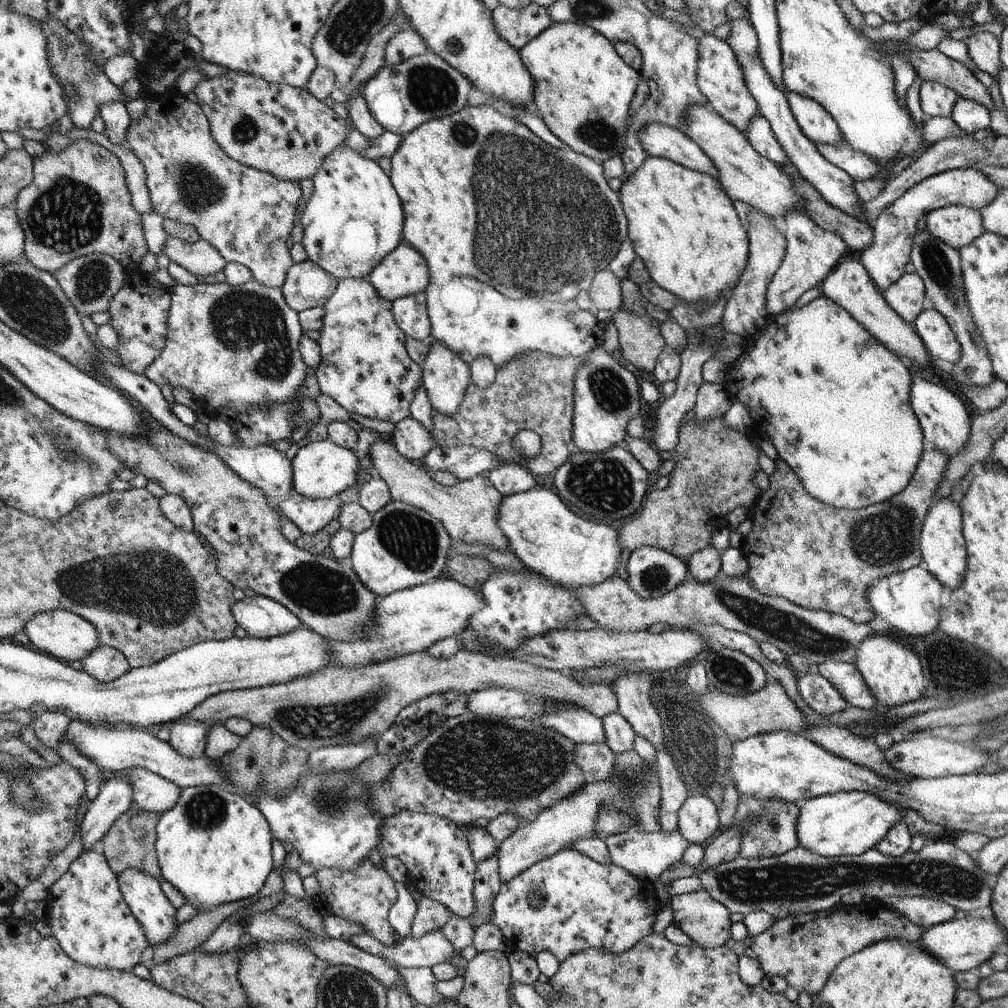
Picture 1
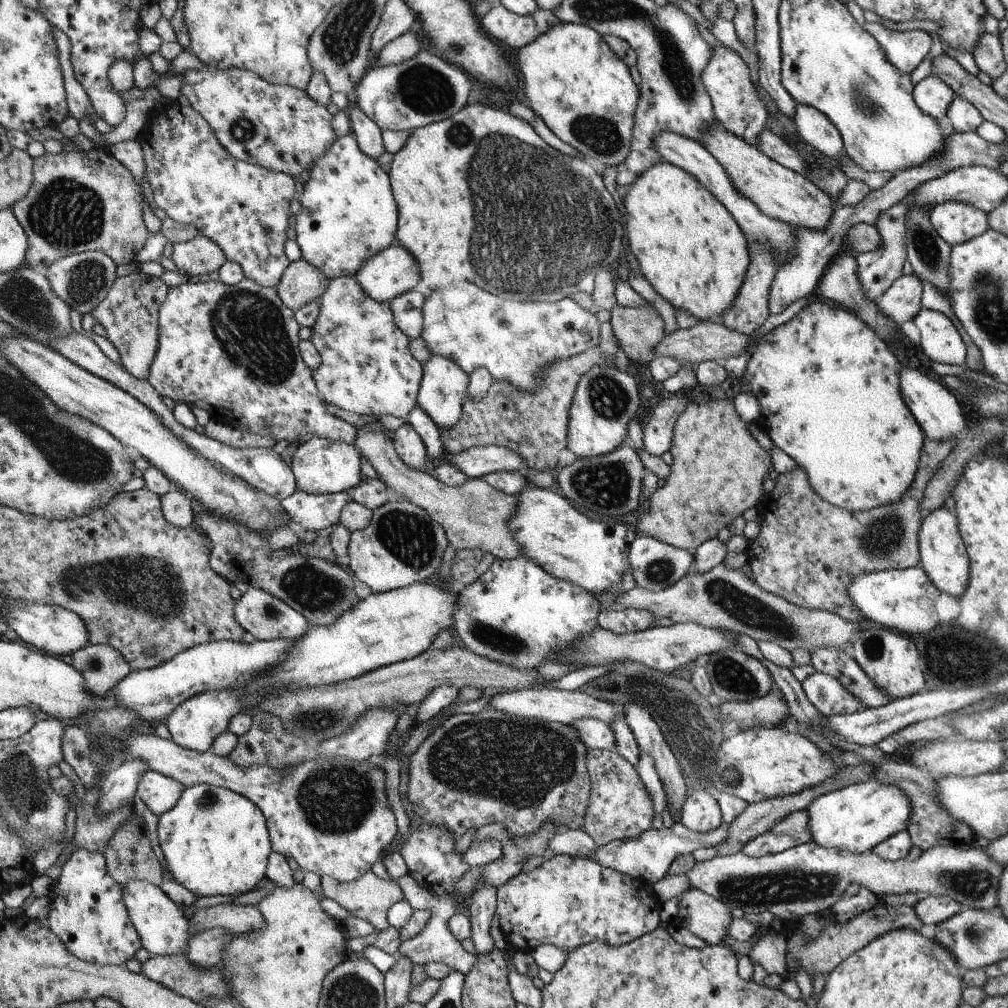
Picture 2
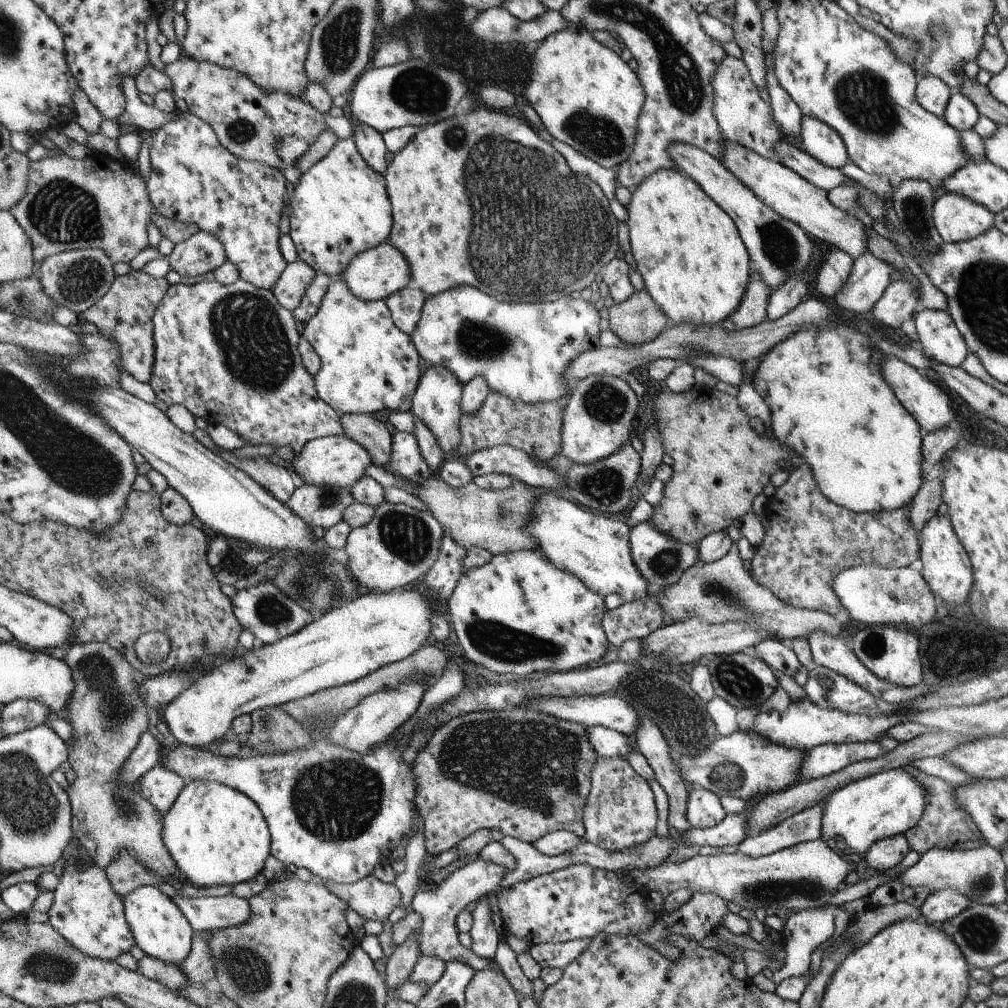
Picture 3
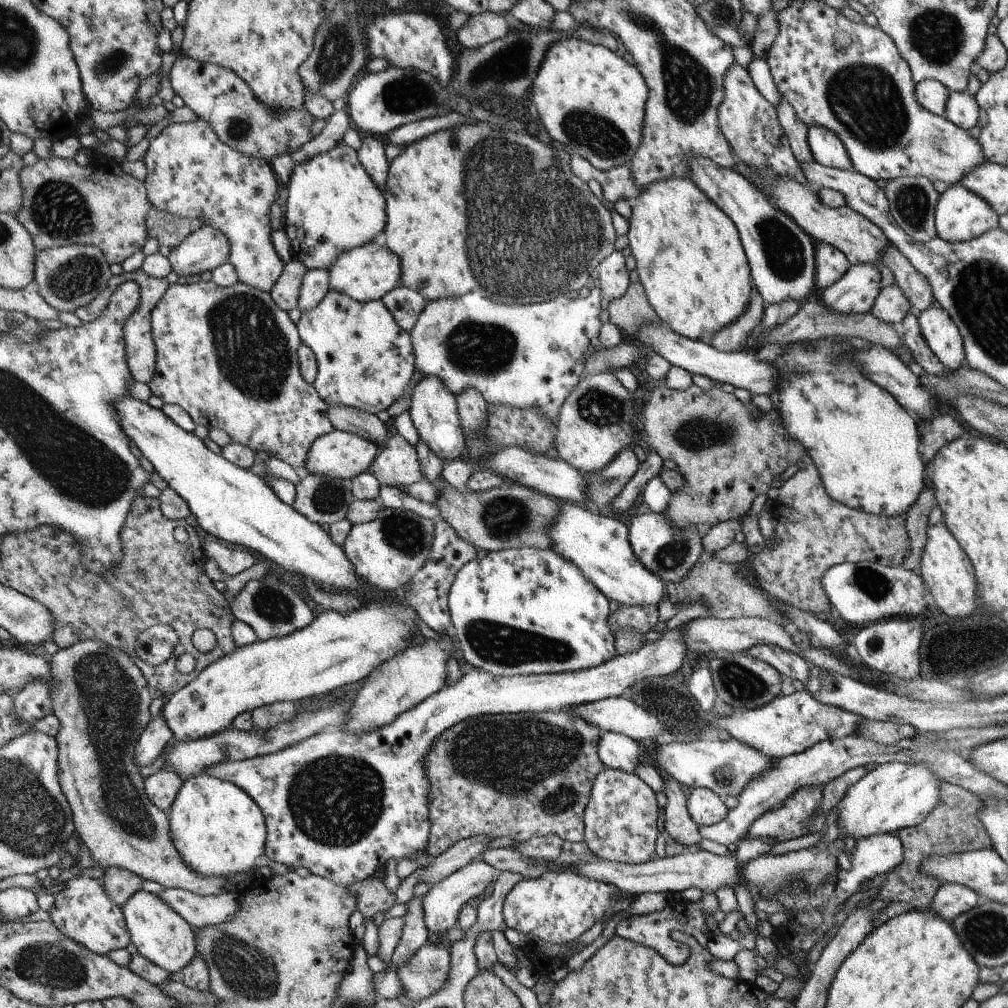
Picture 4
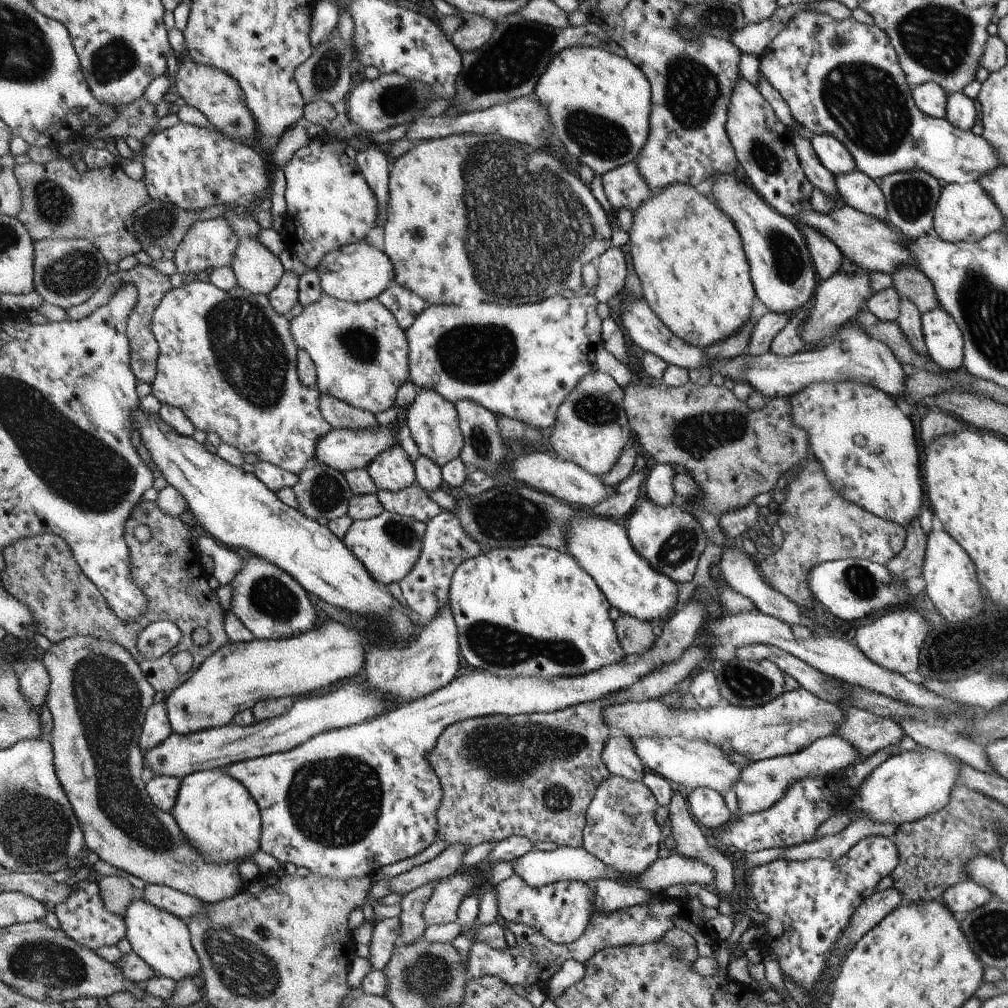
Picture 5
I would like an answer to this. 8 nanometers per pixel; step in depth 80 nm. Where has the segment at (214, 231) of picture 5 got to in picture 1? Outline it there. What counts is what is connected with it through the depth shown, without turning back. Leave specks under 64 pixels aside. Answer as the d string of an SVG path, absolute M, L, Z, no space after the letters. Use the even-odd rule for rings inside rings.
M167 234L161 255L162 259L176 262L196 276L216 274L228 263L219 250L204 239L191 243L170 234Z

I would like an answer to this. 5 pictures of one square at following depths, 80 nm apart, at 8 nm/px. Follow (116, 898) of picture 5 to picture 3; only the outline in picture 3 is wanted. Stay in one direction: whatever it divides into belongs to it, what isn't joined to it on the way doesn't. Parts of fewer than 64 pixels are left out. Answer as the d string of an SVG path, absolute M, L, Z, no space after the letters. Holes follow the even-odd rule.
M120 849L119 857L105 868L112 888L121 896L131 893L142 885L158 886L163 878L152 869L147 869L140 859L128 849Z

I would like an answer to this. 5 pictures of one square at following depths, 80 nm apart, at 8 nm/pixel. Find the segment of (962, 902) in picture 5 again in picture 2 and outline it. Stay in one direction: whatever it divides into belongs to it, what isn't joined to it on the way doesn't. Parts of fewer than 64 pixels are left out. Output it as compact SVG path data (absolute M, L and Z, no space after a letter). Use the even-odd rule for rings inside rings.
M932 895L920 896L920 900L912 907L914 907L917 917L923 924L936 925L948 920L962 910L961 904L953 901L952 898L948 896L935 897Z

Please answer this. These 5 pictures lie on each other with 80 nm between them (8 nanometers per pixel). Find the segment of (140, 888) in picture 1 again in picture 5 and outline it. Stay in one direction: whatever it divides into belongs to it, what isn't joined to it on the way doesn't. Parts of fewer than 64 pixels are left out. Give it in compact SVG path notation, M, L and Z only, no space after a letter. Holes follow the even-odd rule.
M142 897L134 899L125 910L127 939L132 950L140 955L158 975L164 975L174 980L194 976L202 972L199 955L196 954L194 944L191 942L191 931L187 921L171 911L162 910Z

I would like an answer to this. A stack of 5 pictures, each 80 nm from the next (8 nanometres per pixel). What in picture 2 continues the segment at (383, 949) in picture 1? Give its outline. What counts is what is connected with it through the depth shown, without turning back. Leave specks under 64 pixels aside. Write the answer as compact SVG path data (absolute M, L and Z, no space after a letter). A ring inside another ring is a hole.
M409 874L400 878L400 886L403 889L405 899L410 902L414 910L427 910L431 912L431 919L424 927L424 930L408 940L401 941L398 956L402 955L408 957L413 965L425 965L428 963L444 963L451 967L452 971L467 975L472 970L477 956L467 953L462 944L452 934L450 930L450 918L460 912L460 905L458 905L453 897L447 895L446 897L435 897L427 892L424 887L421 887L417 880Z

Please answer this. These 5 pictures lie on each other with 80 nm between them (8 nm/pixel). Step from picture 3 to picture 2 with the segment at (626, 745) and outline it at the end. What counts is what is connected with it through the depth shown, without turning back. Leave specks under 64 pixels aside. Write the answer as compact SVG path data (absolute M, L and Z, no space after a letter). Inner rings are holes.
M586 717L571 722L578 738L591 751L615 750L615 736L610 726L596 717Z

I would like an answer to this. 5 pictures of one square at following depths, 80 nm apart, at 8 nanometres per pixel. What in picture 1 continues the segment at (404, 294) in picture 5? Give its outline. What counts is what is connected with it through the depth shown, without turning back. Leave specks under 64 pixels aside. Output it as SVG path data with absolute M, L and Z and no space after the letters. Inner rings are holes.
M425 291L395 301L394 315L395 321L408 337L419 341L432 338Z

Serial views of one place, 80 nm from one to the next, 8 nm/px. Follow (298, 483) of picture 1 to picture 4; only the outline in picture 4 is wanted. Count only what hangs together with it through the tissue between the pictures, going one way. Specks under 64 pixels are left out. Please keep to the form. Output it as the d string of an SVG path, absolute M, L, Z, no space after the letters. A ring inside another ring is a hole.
M334 430L331 433L319 437L312 444L308 460L305 462L306 474L328 475L332 478L350 481L359 474L369 470L378 456L380 447L365 438L348 433L347 431Z

